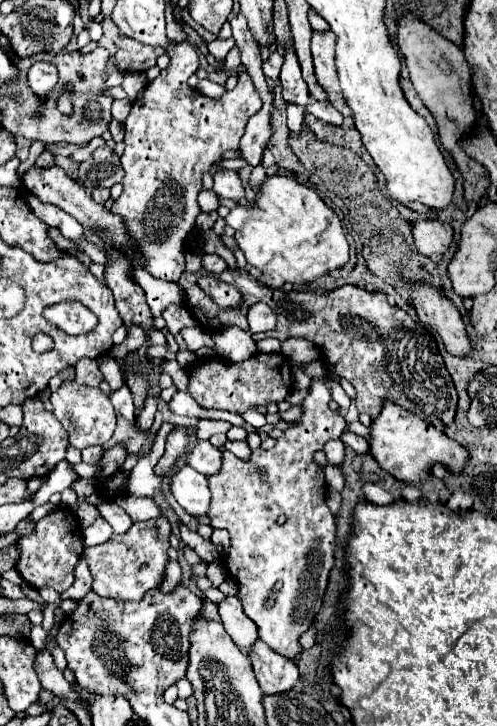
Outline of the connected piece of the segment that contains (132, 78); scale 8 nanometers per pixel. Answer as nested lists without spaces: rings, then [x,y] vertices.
[[[131,72],[131,74],[125,74],[121,88],[127,92],[129,100],[135,100],[145,90],[145,84],[147,84],[145,72]]]

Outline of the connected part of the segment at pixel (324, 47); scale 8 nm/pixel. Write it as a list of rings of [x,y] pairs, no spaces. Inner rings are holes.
[[[331,30],[325,32],[313,32],[311,38],[311,54],[313,54],[313,64],[315,64],[315,76],[317,82],[323,86],[323,90],[329,96],[329,102],[343,114],[351,116],[351,110],[341,94],[339,88],[339,78],[337,78],[337,68],[335,68],[335,36]]]

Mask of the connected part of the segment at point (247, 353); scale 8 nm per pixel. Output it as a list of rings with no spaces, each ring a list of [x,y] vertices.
[[[231,326],[231,328],[225,328],[223,332],[217,332],[213,336],[213,340],[215,340],[213,350],[217,352],[217,356],[233,360],[233,362],[245,362],[253,354],[257,354],[257,346],[255,346],[251,334],[237,328],[237,326]]]

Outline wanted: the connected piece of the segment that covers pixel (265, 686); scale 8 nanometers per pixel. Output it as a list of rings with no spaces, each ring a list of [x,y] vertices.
[[[257,642],[249,658],[265,696],[283,694],[299,682],[297,664],[271,650],[265,642]]]

